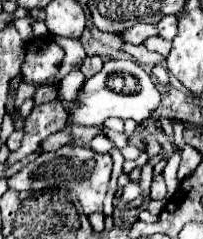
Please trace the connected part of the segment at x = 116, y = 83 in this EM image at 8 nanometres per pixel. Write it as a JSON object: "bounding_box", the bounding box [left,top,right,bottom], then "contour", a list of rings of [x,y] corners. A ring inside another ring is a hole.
{"bounding_box":[67,60,161,126],"contour":[[[109,60],[105,66],[85,80],[79,90],[79,98],[73,108],[67,110],[67,124],[69,126],[101,126],[107,118],[133,119],[137,124],[151,116],[151,112],[159,106],[161,96],[151,76],[133,60]]]}

